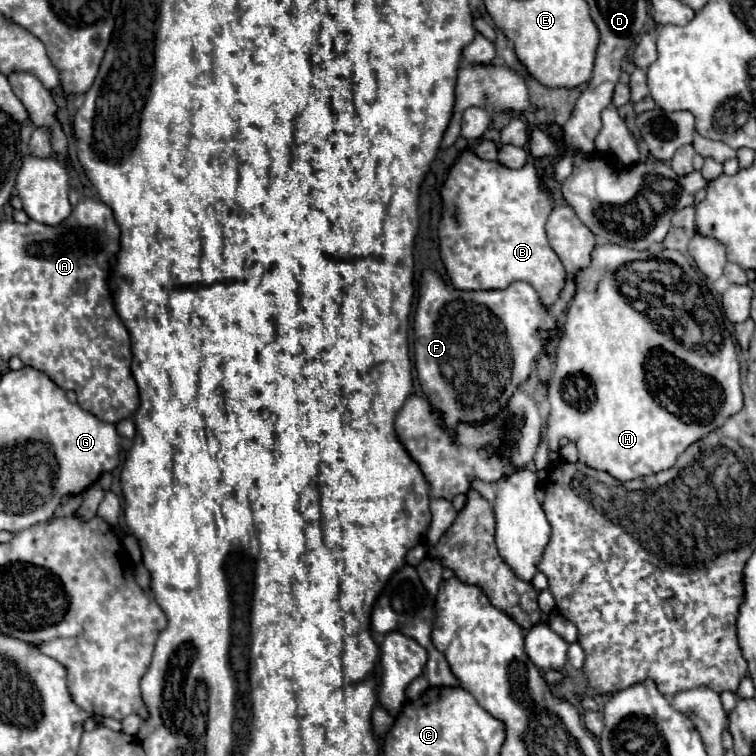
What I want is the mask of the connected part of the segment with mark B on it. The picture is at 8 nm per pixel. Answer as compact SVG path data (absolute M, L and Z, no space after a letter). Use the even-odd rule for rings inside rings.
M464 150L446 176L442 202L440 254L454 288L502 290L516 280L524 280L538 292L544 306L558 298L566 272L546 242L544 224L552 212L552 202L532 162L510 170L498 162L480 160L472 150Z

